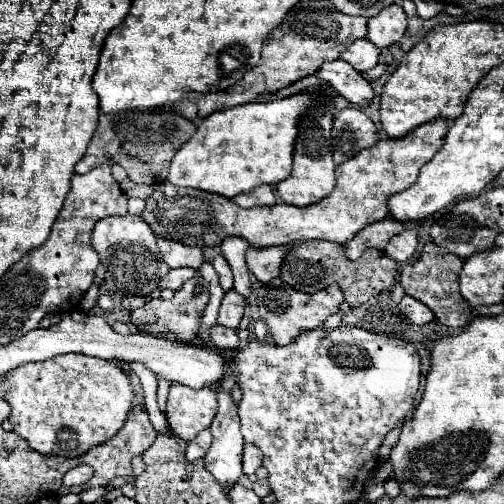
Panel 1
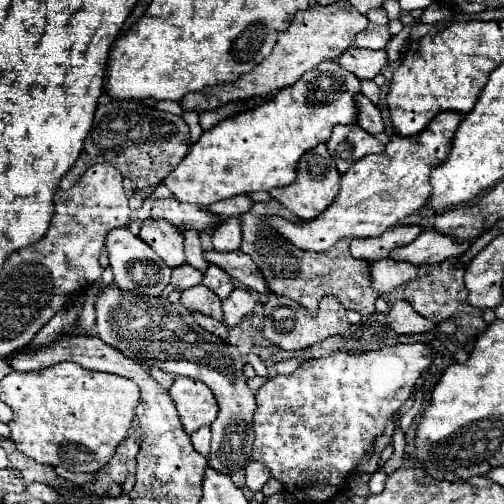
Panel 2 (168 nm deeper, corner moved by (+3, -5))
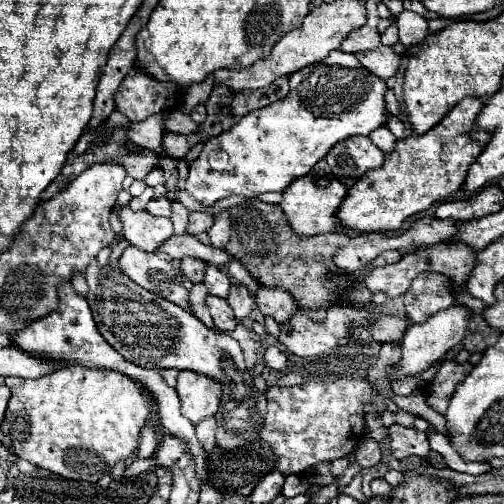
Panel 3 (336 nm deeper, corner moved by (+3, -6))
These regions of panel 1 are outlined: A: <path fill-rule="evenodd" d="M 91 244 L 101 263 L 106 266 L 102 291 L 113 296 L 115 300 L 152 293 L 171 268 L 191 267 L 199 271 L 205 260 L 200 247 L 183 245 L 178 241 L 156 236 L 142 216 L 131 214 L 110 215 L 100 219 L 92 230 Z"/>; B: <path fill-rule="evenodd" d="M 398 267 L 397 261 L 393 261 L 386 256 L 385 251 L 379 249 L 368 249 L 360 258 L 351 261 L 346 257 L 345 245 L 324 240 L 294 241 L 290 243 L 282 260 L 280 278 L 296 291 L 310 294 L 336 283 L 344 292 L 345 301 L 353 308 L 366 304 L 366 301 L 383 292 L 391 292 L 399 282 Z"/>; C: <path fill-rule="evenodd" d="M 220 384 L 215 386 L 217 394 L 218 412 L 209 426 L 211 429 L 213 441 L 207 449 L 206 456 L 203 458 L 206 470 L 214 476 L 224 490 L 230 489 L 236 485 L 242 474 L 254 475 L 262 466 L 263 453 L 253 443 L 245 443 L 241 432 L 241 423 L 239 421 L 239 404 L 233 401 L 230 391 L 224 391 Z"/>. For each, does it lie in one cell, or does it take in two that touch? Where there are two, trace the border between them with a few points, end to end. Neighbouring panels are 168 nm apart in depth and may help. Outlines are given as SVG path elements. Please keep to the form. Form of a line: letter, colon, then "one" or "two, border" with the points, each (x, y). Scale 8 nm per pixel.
A: two, border (157, 236), (156, 243), (160, 257), (171, 267)
B: one
C: two, border (245, 443), (242, 446), (243, 473)

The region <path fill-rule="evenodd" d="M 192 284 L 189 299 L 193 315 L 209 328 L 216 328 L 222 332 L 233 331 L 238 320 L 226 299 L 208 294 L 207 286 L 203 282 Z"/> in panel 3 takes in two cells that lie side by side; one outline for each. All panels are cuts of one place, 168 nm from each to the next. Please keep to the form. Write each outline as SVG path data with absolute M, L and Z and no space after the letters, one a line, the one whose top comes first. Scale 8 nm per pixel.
M203 282L192 283L193 287L189 293L191 312L200 319L202 323L209 327L214 328L213 318L211 318L208 306L206 305L206 298L208 296L208 289Z
M208 294L206 305L211 318L213 318L214 328L222 332L231 332L236 328L238 320L235 318L233 308L229 306L226 299Z

